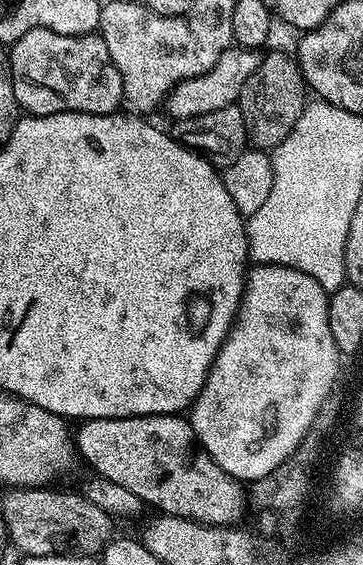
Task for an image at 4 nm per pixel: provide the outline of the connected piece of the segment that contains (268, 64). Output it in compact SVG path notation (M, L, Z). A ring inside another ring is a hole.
M270 51L263 56L260 67L248 75L248 83L237 99L238 110L244 115L246 136L255 149L273 151L292 131L296 119L308 104L308 86L302 77L302 68L289 52Z

